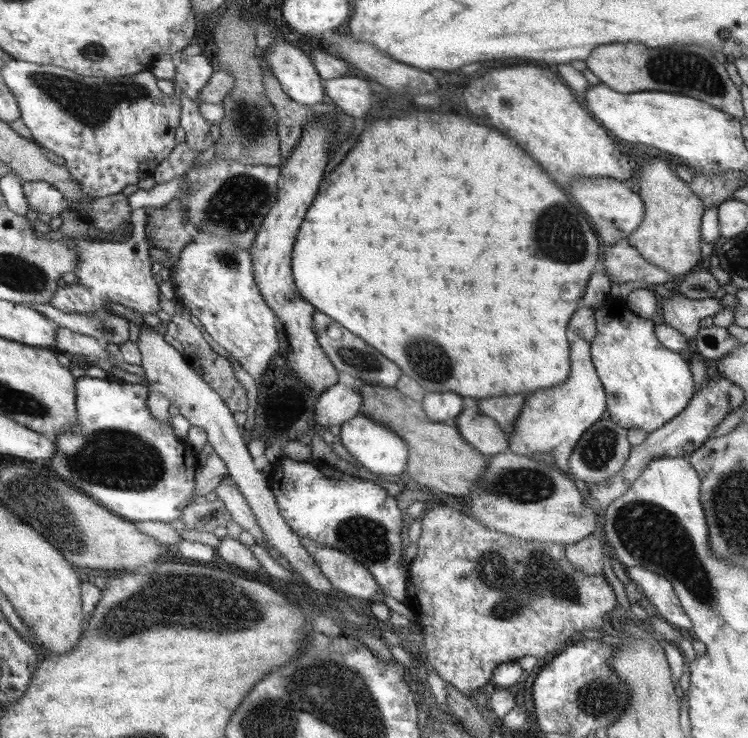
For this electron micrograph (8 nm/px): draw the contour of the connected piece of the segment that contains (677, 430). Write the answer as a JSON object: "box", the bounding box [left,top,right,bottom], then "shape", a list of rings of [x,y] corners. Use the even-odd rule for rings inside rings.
{"box":[585,369,730,515],"shape":[[[711,369],[712,375],[700,389],[696,389],[695,396],[688,403],[686,410],[682,411],[675,419],[660,427],[658,431],[648,433],[642,444],[633,446],[630,455],[623,470],[613,477],[606,485],[598,487],[585,486],[586,494],[592,496],[589,498],[589,504],[592,509],[596,509],[596,515],[604,514],[606,508],[616,499],[624,495],[635,480],[643,475],[644,470],[652,461],[659,460],[661,457],[686,457],[688,458],[695,450],[698,450],[712,435],[714,429],[730,414],[730,397],[728,397],[727,384],[718,371]]]}

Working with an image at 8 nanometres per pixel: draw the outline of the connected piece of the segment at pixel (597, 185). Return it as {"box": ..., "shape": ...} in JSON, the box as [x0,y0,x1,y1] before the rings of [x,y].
{"box":[568,176,644,246],"shape":[[[600,176],[576,178],[568,186],[568,191],[571,192],[572,200],[578,202],[580,208],[588,213],[588,220],[592,221],[592,226],[600,233],[600,239],[604,241],[604,246],[612,245],[622,238],[627,238],[644,220],[642,197],[628,188],[622,180],[600,178]]]}

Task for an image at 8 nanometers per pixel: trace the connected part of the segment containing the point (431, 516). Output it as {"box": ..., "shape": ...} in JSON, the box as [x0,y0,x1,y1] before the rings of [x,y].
{"box":[405,502,616,695],"shape":[[[433,502],[428,504],[418,520],[422,521],[422,535],[418,540],[418,549],[416,557],[410,562],[412,567],[412,576],[410,577],[410,586],[408,587],[409,599],[405,605],[413,612],[415,622],[420,624],[421,634],[424,637],[424,652],[427,656],[425,664],[432,666],[441,678],[450,685],[454,685],[460,692],[468,695],[474,690],[482,690],[490,682],[492,672],[498,664],[502,662],[517,661],[522,656],[535,656],[544,658],[548,654],[558,654],[566,648],[564,642],[570,640],[570,636],[578,630],[602,630],[604,626],[604,616],[616,606],[616,594],[610,582],[604,578],[603,573],[588,576],[567,559],[567,545],[560,543],[527,542],[526,540],[517,540],[512,536],[506,536],[502,532],[489,530],[487,526],[468,516],[466,512],[450,508],[444,503]]]}

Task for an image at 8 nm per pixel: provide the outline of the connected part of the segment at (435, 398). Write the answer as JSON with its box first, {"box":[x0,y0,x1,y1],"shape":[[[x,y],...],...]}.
{"box":[421,391,462,425],"shape":[[[427,391],[421,403],[432,421],[454,425],[462,412],[462,397],[456,393]]]}

